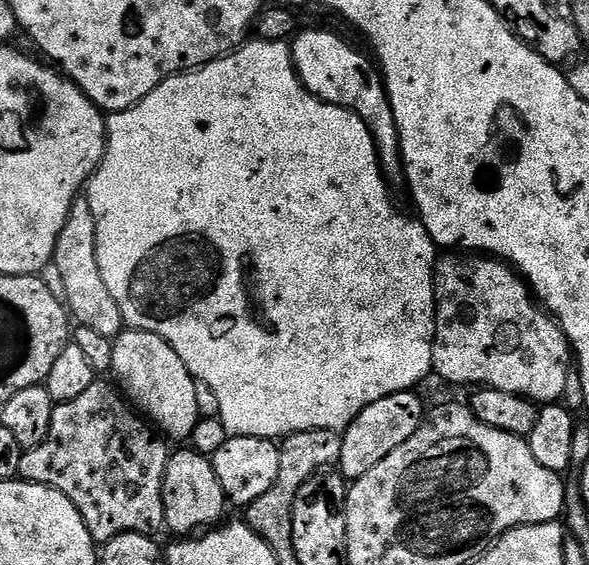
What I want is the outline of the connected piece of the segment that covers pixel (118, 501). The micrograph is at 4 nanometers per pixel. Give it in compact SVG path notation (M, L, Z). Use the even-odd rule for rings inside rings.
M97 382L78 398L56 405L50 418L50 434L46 434L41 444L25 451L19 475L19 479L29 484L48 484L66 494L66 498L74 502L78 514L82 514L86 530L90 530L92 539L100 546L110 542L110 538L118 538L118 534L127 532L155 537L156 531L165 527L162 482L170 455L170 448L163 444L165 441L137 415L133 405L109 384Z

